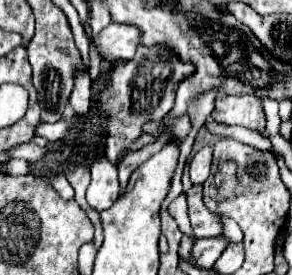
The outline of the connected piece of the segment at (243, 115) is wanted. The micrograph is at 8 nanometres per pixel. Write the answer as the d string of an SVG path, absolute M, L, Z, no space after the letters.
M219 94L211 118L219 124L239 124L251 130L265 128L265 112L261 100L255 96Z

